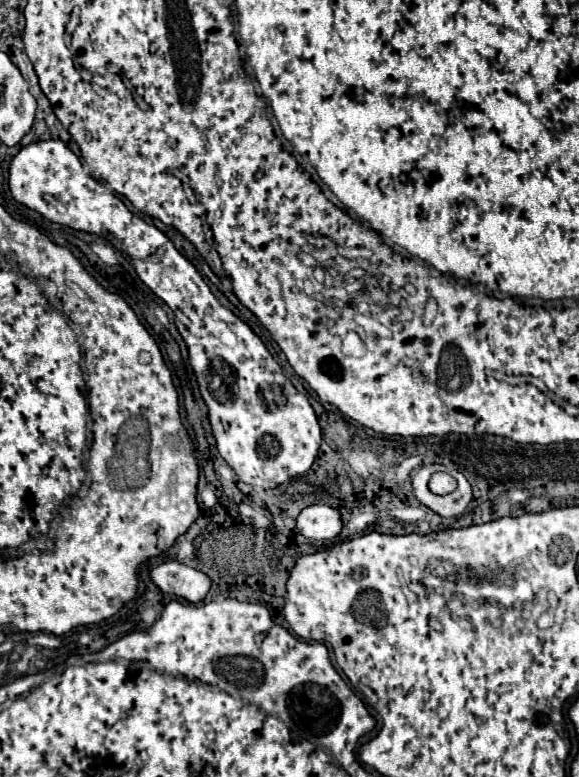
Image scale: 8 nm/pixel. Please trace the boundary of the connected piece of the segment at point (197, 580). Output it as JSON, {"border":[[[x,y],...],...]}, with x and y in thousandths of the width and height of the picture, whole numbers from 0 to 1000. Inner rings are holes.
{"border":[[[285,722],[275,730],[261,732],[261,745],[282,763],[316,768],[330,776],[351,773],[364,758],[364,745],[354,737],[330,732],[309,722]]]}

